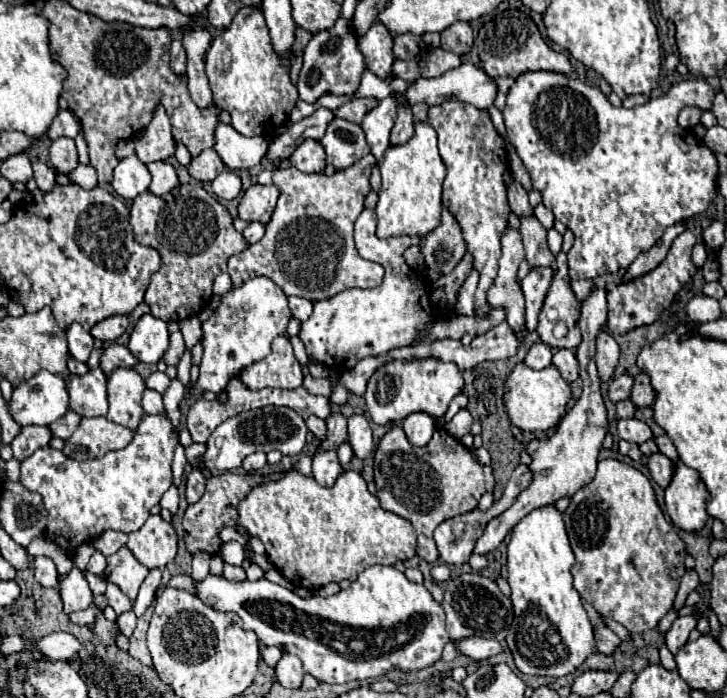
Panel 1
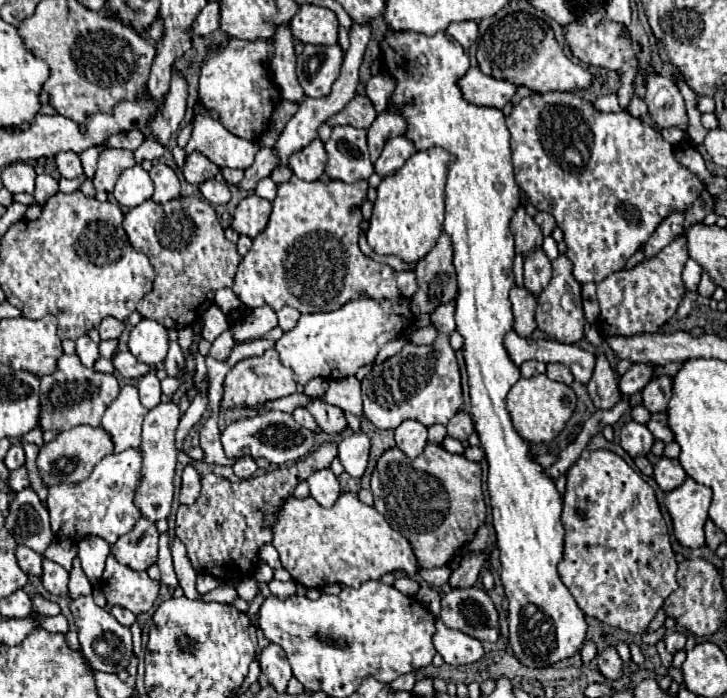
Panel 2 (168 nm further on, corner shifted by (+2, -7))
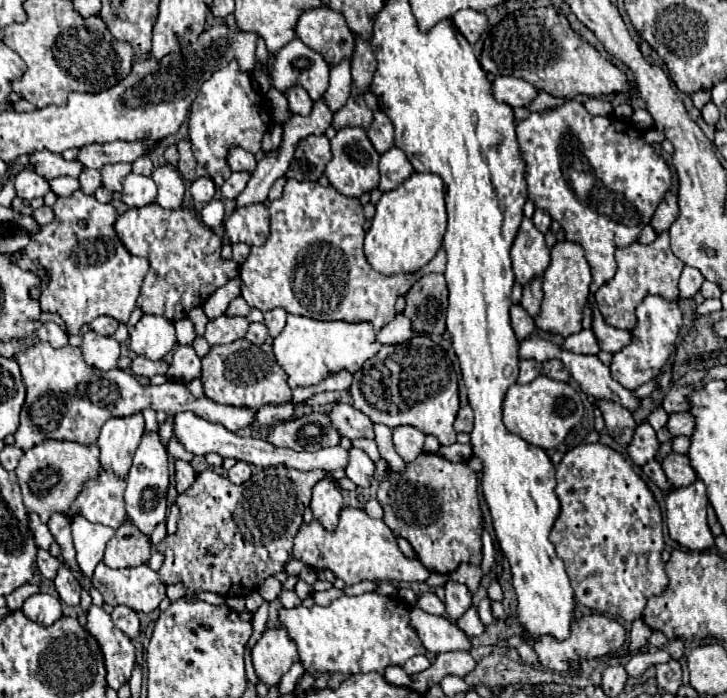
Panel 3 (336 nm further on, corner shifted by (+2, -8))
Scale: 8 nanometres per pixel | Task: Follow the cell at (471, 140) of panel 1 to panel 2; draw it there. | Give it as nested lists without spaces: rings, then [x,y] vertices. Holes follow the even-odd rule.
[[[388,28],[380,40],[380,54],[384,62],[384,72],[396,80],[396,88],[388,102],[396,106],[400,110],[400,116],[408,122],[408,130],[404,136],[414,142],[416,150],[440,146],[454,156],[454,160],[448,166],[444,232],[450,236],[454,248],[454,268],[458,280],[456,332],[460,332],[460,336],[464,338],[462,354],[468,372],[472,420],[476,426],[476,434],[480,436],[480,446],[488,460],[488,496],[492,508],[492,524],[496,530],[496,546],[500,550],[502,584],[510,602],[510,646],[524,666],[544,668],[564,658],[570,658],[580,650],[586,636],[586,620],[584,612],[580,610],[568,588],[562,584],[558,574],[558,562],[562,560],[564,548],[564,528],[560,524],[562,496],[556,490],[554,480],[530,454],[530,446],[526,444],[526,440],[512,428],[510,414],[504,406],[508,390],[520,378],[520,368],[512,362],[504,346],[504,336],[512,330],[514,324],[508,300],[508,292],[514,286],[512,262],[516,256],[510,220],[514,216],[514,210],[520,206],[520,188],[514,182],[514,170],[510,162],[510,130],[506,128],[506,118],[502,110],[474,106],[462,98],[458,78],[466,74],[466,70],[470,68],[470,60],[464,48],[446,32],[424,36],[418,32],[396,32]]]

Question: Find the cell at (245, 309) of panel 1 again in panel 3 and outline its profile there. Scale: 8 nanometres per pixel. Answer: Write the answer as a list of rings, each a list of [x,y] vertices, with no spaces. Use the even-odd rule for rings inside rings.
[[[144,431],[142,441],[136,449],[134,463],[128,473],[128,487],[124,493],[126,501],[126,513],[128,519],[140,529],[146,531],[146,535],[152,533],[152,529],[166,521],[166,491],[170,485],[170,471],[168,471],[168,449],[164,447],[158,431]]]

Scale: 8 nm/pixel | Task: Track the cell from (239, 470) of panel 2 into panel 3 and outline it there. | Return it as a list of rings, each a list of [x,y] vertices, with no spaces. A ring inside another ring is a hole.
[[[238,461],[238,463],[228,471],[228,479],[230,479],[232,483],[236,483],[236,485],[242,485],[244,481],[248,481],[250,475],[252,475],[250,465],[248,465],[248,463],[242,463],[242,461]]]

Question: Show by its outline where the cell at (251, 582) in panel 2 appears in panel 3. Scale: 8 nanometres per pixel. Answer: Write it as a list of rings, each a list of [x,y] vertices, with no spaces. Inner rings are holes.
[[[268,577],[266,581],[262,581],[262,583],[258,585],[258,593],[262,595],[262,599],[264,599],[264,601],[272,601],[272,599],[276,599],[276,597],[278,597],[280,587],[282,587],[282,585],[280,585],[274,577]]]

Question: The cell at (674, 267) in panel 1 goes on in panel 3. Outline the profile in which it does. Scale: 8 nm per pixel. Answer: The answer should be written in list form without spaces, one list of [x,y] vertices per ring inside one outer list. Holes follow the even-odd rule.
[[[662,233],[656,237],[650,245],[632,243],[630,247],[616,251],[618,271],[614,279],[606,285],[602,285],[594,297],[598,303],[598,311],[604,317],[604,323],[618,327],[618,329],[634,329],[638,325],[636,321],[636,307],[642,303],[646,295],[660,295],[668,301],[676,301],[678,295],[678,279],[684,269],[684,263],[672,253],[668,233]]]

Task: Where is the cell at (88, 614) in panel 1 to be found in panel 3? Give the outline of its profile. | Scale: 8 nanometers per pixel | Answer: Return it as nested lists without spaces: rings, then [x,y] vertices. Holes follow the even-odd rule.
[[[40,593],[40,595],[32,595],[24,601],[22,605],[22,613],[34,621],[34,623],[40,623],[44,627],[56,623],[60,617],[62,617],[62,609],[60,609],[60,601],[52,595],[46,595],[46,593]]]

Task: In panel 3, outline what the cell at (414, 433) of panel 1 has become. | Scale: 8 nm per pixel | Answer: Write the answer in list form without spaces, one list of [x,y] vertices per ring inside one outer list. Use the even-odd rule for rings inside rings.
[[[402,425],[394,429],[394,447],[404,461],[414,461],[422,453],[422,445],[424,445],[424,433],[418,431],[416,427]]]

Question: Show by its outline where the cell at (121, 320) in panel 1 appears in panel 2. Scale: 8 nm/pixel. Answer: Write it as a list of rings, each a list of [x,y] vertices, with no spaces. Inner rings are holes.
[[[104,318],[98,326],[100,330],[100,338],[108,340],[108,338],[118,338],[124,332],[124,322],[116,320],[116,318]]]

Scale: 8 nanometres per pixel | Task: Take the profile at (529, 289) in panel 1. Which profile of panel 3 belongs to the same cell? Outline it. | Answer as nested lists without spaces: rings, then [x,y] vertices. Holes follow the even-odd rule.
[[[514,303],[510,307],[510,319],[512,319],[512,327],[514,327],[514,333],[516,333],[518,341],[526,339],[534,331],[534,319],[526,313],[526,309],[522,305]]]

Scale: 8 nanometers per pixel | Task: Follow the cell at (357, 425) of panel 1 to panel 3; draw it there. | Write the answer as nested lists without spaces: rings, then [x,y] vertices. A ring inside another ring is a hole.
[[[350,447],[348,449],[346,477],[352,479],[358,487],[368,487],[372,475],[374,475],[374,463],[372,463],[372,459],[362,449]]]

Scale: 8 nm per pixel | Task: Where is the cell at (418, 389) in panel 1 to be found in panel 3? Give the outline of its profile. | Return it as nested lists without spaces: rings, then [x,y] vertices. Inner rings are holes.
[[[428,335],[414,337],[398,345],[384,345],[374,359],[368,359],[354,375],[350,385],[354,407],[370,417],[372,423],[386,427],[412,425],[426,435],[438,437],[440,445],[454,445],[456,431],[452,423],[460,409],[458,383],[450,359],[444,349],[436,345]]]

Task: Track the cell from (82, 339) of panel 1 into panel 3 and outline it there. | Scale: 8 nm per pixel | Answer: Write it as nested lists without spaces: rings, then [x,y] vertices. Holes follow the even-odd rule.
[[[88,331],[86,335],[82,335],[80,349],[84,353],[84,361],[90,367],[96,367],[102,371],[114,369],[120,357],[120,343],[114,337],[104,337],[94,331]]]

